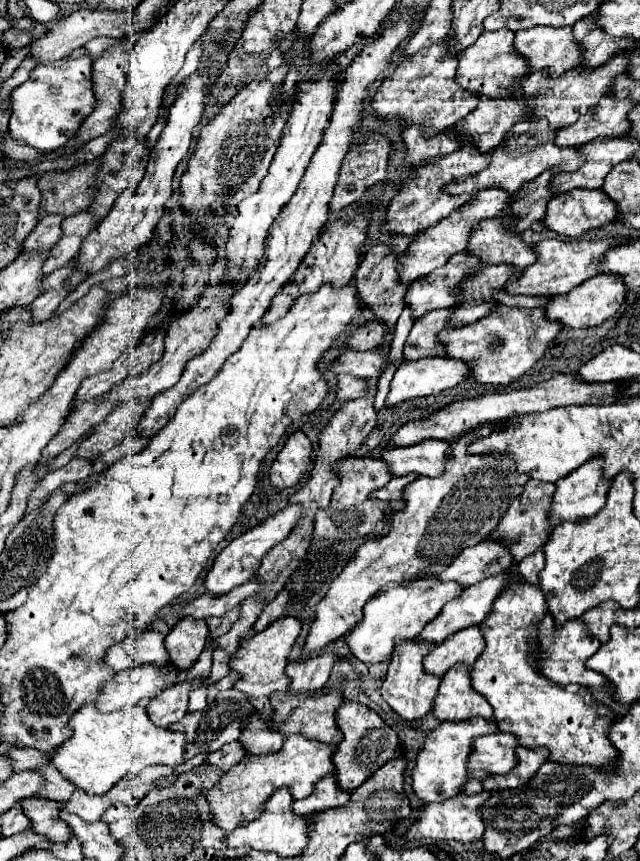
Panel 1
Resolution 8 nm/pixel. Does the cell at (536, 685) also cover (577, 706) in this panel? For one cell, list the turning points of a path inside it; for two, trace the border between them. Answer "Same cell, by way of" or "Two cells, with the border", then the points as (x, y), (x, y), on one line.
Same cell, by way of (553, 695)

